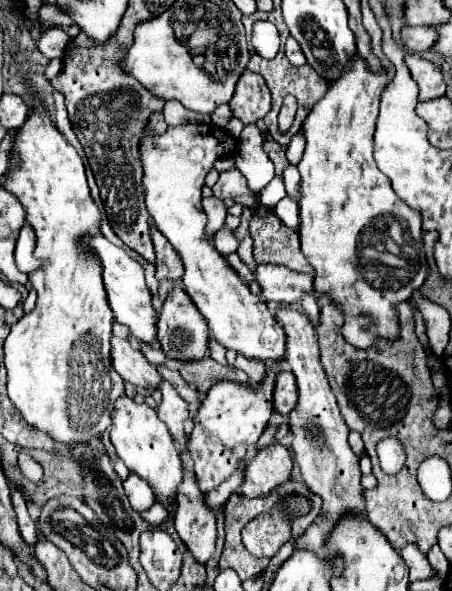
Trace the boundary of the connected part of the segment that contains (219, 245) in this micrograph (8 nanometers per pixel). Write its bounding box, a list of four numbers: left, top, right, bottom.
[213,227,237,255]

